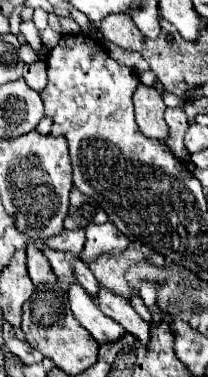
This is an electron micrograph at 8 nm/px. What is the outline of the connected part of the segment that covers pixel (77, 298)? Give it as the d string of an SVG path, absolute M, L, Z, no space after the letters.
M70 284L66 294L74 318L92 334L98 344L116 342L122 338L124 328L120 328L120 324L116 324L112 318L104 316L104 312L100 312L100 308L94 304L94 298L88 296L80 284Z

